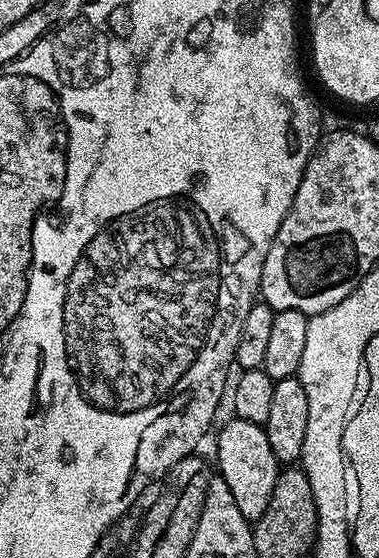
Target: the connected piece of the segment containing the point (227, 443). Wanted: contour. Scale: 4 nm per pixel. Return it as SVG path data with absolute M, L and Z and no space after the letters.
M232 416L232 419L221 428L220 435L216 438L216 462L220 465L219 477L223 479L226 488L230 490L230 496L234 496L234 504L238 504L242 516L249 520L260 518L266 508L278 473L278 459L270 448L270 440L266 436L263 425L239 416Z

